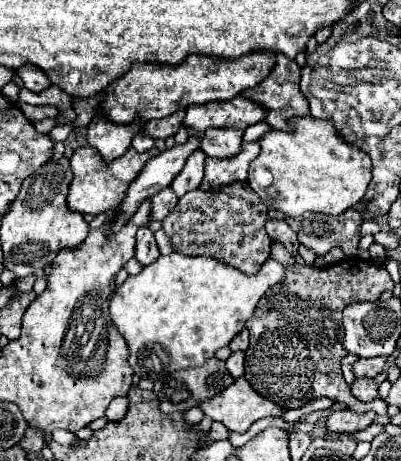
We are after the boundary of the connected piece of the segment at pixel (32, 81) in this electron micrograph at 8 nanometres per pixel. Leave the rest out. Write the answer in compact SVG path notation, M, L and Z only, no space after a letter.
M24 65L20 67L20 71L16 71L18 77L24 81L24 87L34 91L34 93L40 93L44 89L48 89L52 83L46 79L44 71L40 71L38 67L32 67L32 65Z

